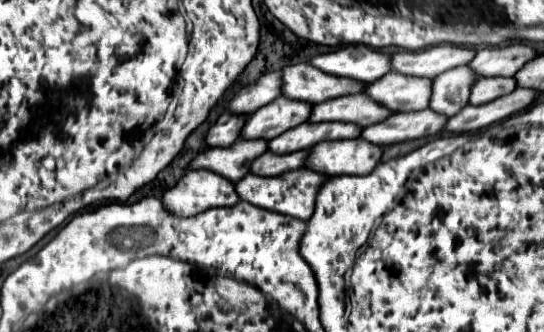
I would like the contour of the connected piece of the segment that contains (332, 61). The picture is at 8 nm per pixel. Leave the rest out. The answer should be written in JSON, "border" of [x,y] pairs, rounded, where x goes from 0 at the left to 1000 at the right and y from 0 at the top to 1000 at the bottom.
{"border":[[[638,136],[619,154],[583,166],[568,190],[594,220],[638,232],[664,250],[686,250],[719,214],[715,166],[664,136]]]}

